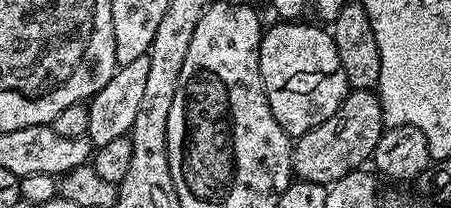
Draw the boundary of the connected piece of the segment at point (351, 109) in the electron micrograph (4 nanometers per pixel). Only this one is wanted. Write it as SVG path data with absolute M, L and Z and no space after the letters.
M351 89L342 106L328 120L324 120L292 146L292 165L299 179L304 182L333 184L348 177L367 163L376 152L384 131L384 119L378 96L369 89Z

